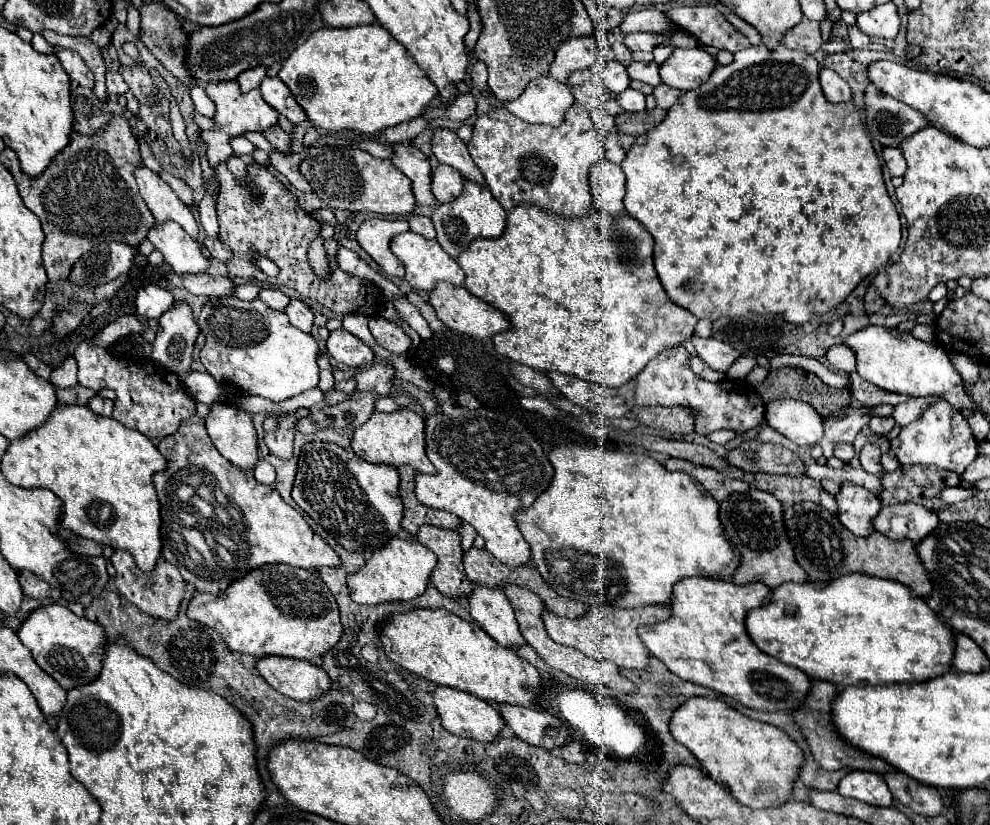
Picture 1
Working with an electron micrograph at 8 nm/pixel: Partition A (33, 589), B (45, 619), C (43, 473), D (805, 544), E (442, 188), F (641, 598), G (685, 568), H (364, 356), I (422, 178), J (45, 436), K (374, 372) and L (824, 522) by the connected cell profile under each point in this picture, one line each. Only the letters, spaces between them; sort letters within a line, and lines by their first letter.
A
B
C J
D L
E
F G
H
I
K

